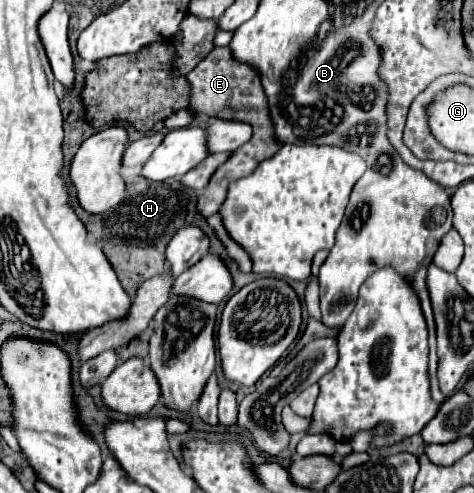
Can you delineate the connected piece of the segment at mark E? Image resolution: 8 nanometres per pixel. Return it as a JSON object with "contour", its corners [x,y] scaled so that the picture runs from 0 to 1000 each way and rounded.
{"contour":[[[460,95],[447,99],[443,112],[435,112],[435,120],[426,120],[397,152],[392,152],[397,168],[401,168],[401,213],[397,221],[409,233],[435,233],[435,237],[456,237],[456,241],[498,241],[511,249],[532,254],[532,282],[523,290],[515,290],[511,298],[494,302],[489,314],[481,318],[477,331],[468,331],[451,355],[443,359],[443,371],[435,375],[435,383],[418,396],[418,432],[439,444],[443,436],[451,436],[473,400],[477,400],[477,383],[481,371],[489,371],[494,363],[519,359],[536,347],[536,339],[544,339],[549,327],[574,318],[591,298],[578,290],[578,258],[574,258],[574,241],[570,241],[570,225],[565,225],[565,205],[561,193],[553,185],[549,172],[549,156],[544,148],[511,128],[498,128],[498,120],[485,112],[481,95]]]}

